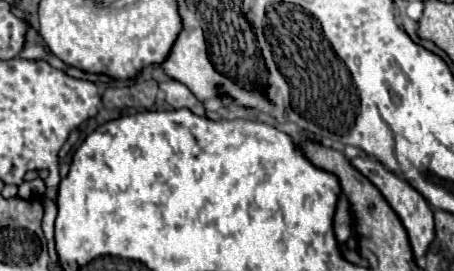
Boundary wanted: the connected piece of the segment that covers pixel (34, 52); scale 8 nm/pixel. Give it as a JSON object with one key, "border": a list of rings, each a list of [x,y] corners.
{"border":[[[28,23],[26,43],[24,43],[24,49],[20,51],[20,57],[22,57],[22,59],[28,59],[28,61],[38,61],[38,59],[42,59],[42,61],[48,61],[52,67],[63,71],[68,68],[58,57],[50,55],[50,53],[44,49],[44,45],[38,41],[38,31],[36,31],[30,23]]]}

